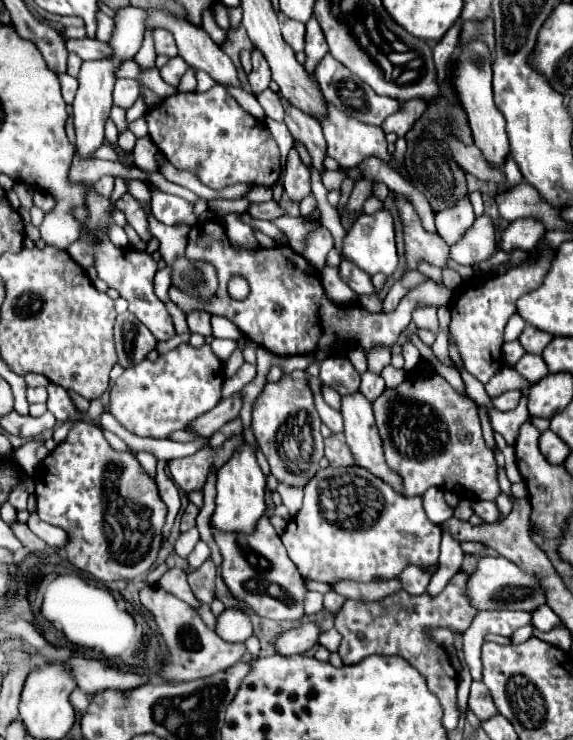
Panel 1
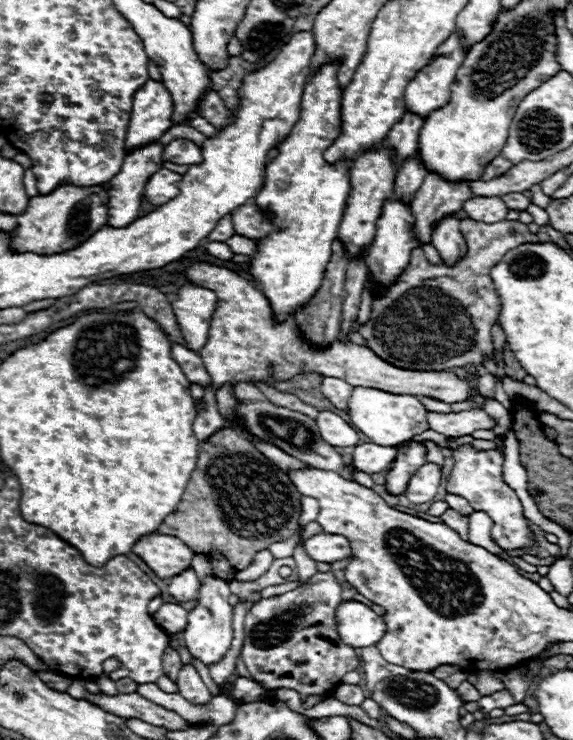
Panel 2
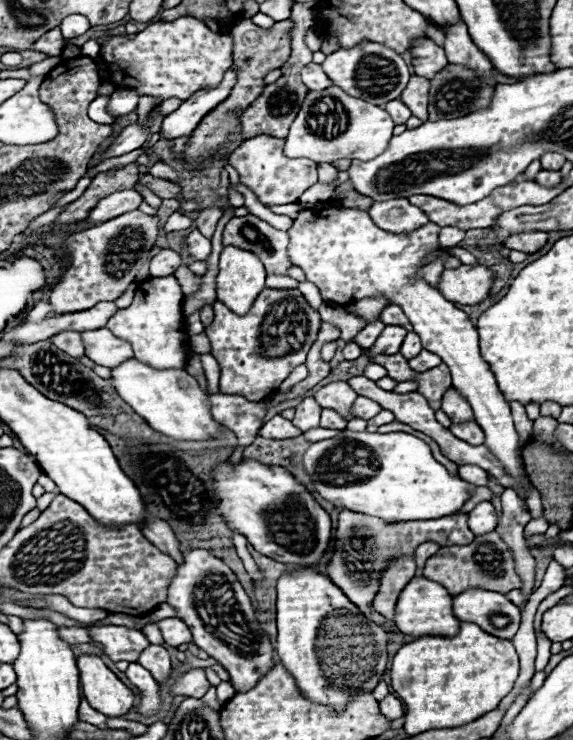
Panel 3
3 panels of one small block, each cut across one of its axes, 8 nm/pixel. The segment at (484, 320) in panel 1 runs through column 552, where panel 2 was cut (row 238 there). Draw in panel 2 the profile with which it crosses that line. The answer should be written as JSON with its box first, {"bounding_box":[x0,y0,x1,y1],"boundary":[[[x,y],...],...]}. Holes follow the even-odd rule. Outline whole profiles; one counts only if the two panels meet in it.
{"bounding_box":[232,200,272,240],"boundary":[[[252,200],[248,204],[244,204],[242,208],[232,210],[232,220],[234,220],[236,234],[248,236],[252,240],[264,238],[272,232],[270,222],[264,218],[264,214],[258,210],[258,206]]]}

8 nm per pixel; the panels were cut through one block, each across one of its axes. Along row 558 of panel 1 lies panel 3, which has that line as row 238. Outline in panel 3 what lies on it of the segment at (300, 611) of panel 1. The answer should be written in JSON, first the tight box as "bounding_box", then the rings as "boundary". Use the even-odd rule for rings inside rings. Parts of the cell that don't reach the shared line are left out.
{"bounding_box":[224,214,292,274],"boundary":[[[252,214],[232,218],[224,228],[224,244],[254,252],[262,260],[266,274],[288,274],[288,268],[292,266],[286,256],[286,248],[290,246],[288,238],[288,232],[276,230]]]}

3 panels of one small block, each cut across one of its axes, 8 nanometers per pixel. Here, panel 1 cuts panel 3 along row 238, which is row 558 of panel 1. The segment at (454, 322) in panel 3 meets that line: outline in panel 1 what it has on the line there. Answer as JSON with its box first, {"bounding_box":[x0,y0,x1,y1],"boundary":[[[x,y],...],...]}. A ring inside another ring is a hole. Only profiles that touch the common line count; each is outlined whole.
{"bounding_box":[282,468,440,584],"boundary":[[[324,468],[304,488],[304,506],[288,522],[282,544],[300,574],[308,580],[336,584],[342,580],[384,582],[396,578],[406,566],[430,566],[440,556],[440,526],[432,524],[422,508],[422,498],[406,498],[394,492],[386,482],[372,476],[364,468]]]}

